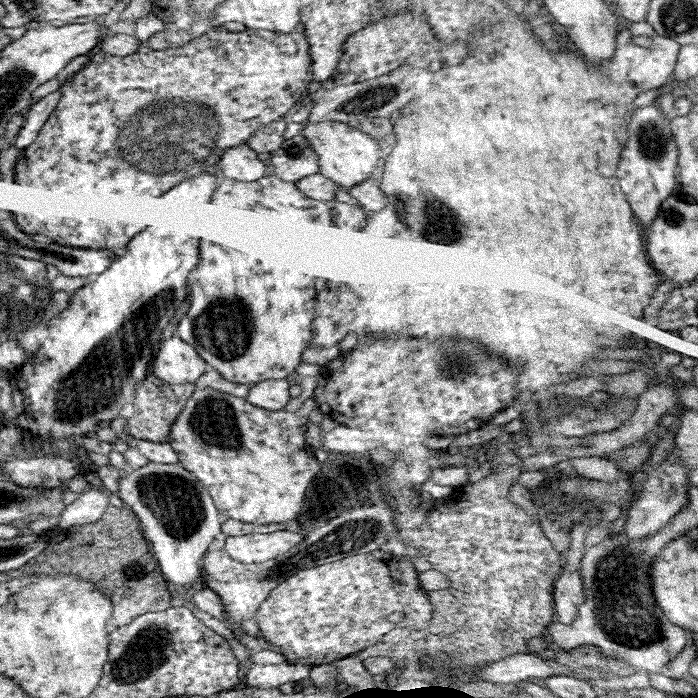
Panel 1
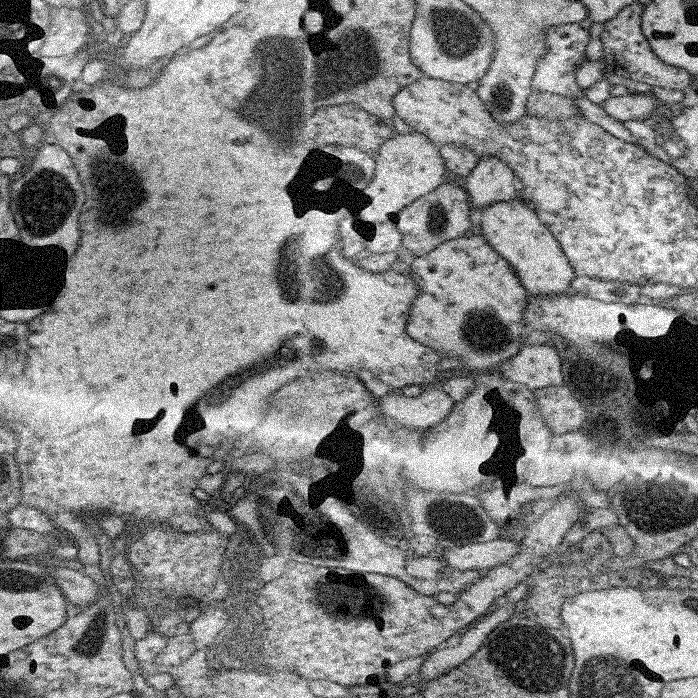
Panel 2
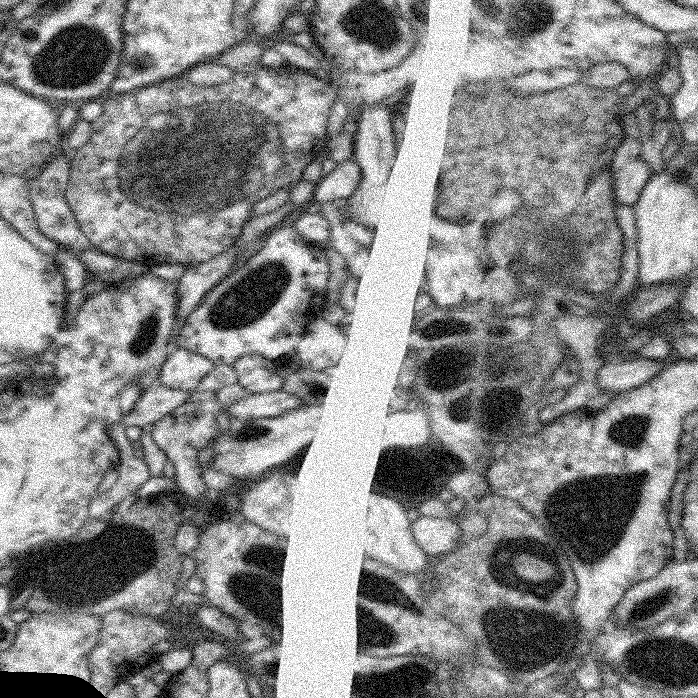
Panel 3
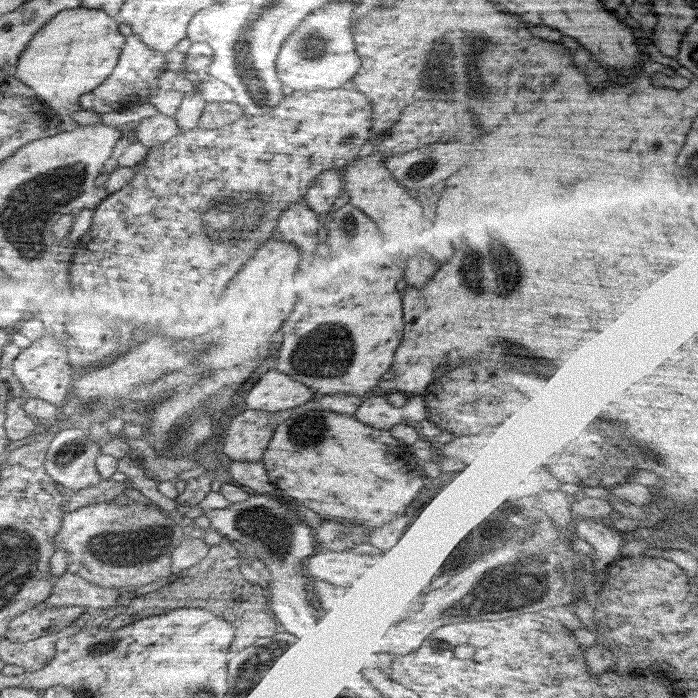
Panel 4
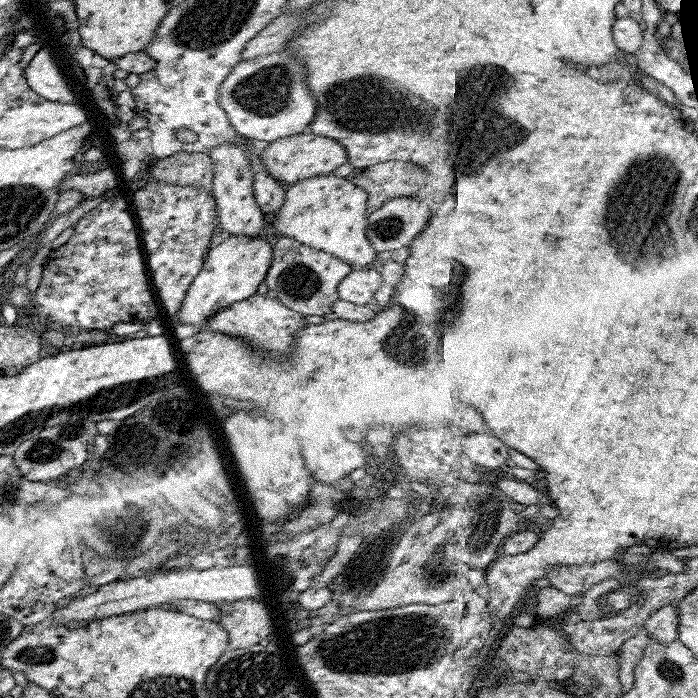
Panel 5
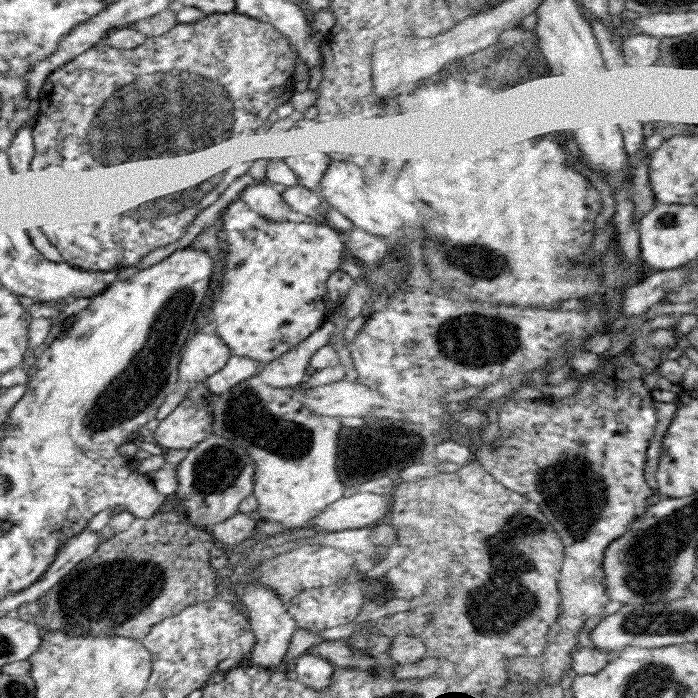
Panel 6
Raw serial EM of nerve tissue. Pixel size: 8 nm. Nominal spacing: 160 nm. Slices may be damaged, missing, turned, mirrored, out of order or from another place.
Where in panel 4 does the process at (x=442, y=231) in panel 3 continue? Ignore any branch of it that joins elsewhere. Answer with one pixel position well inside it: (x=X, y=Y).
(x=321, y=55)

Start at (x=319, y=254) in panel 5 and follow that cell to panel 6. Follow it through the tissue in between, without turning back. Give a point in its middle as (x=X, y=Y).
(x=307, y=161)

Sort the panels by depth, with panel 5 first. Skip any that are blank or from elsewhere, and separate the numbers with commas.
5, 2, 4, 1, 6, 3

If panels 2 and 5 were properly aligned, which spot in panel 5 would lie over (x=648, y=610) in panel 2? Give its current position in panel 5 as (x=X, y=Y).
(x=123, y=640)

